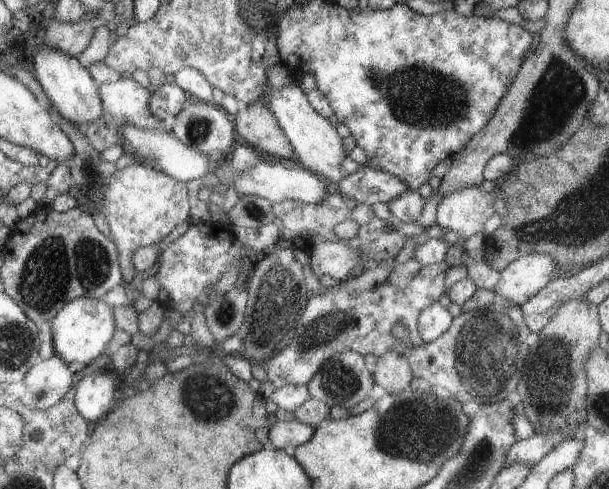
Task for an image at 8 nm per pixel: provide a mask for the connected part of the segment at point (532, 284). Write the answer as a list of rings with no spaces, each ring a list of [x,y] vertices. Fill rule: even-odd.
[[[539,253],[523,255],[499,272],[494,293],[520,306],[541,290],[555,272],[555,261]]]

